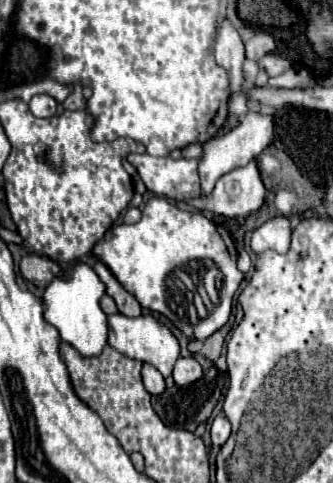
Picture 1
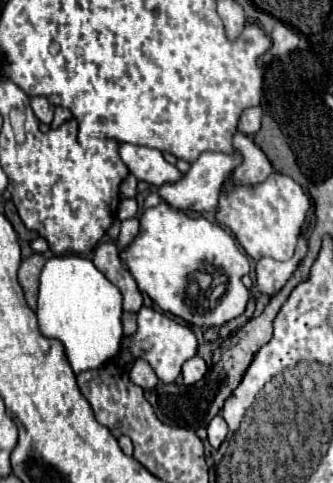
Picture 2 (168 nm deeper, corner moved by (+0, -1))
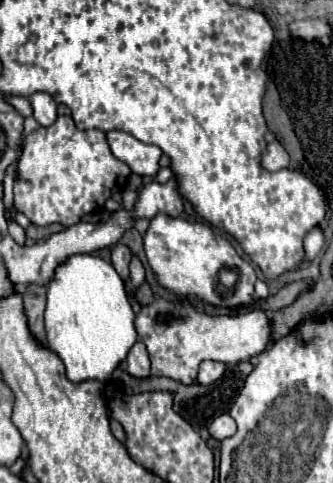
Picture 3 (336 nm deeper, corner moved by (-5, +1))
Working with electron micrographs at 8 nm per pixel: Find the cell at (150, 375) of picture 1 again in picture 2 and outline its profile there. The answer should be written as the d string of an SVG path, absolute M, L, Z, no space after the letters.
M135 359L129 373L131 373L131 381L133 381L135 385L139 385L139 387L143 387L143 389L149 389L149 391L155 389L155 385L159 383L155 371L153 371L153 369L147 365L147 361L143 361L143 359Z

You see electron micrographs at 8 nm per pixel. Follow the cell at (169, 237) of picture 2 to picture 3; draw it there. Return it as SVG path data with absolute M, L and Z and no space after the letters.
M156 215L144 235L144 251L158 283L172 293L194 295L220 307L238 307L254 301L254 267L236 251L226 235L214 233L204 223Z

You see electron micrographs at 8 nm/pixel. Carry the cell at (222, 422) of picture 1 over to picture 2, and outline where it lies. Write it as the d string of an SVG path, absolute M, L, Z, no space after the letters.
M217 415L217 417L211 419L211 423L207 425L207 435L209 435L209 443L215 449L219 449L219 445L227 437L227 423L225 423L225 419L221 415Z

